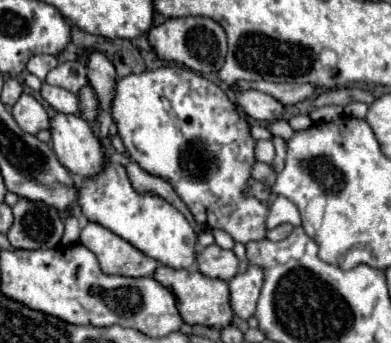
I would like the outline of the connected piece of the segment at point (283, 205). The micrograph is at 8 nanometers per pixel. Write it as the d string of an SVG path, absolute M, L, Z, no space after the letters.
M278 196L272 204L270 204L270 214L268 214L268 228L276 228L278 224L292 224L292 226L300 226L300 214L298 208L292 200Z

